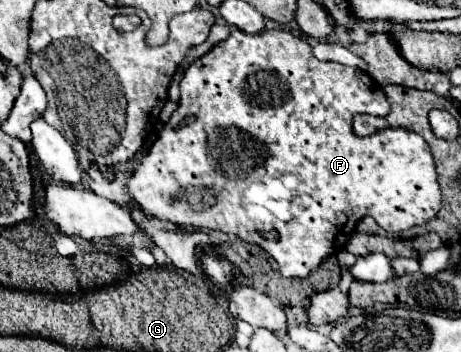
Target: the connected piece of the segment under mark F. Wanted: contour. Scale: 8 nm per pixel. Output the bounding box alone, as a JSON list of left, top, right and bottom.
[129,28,441,278]

